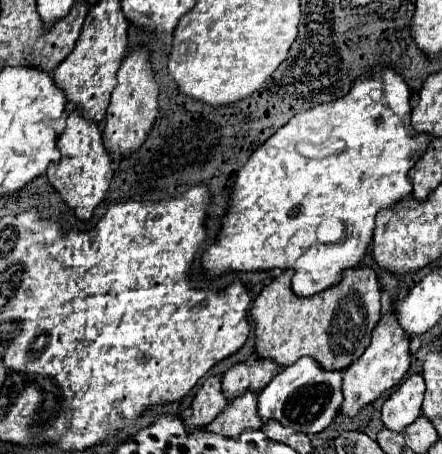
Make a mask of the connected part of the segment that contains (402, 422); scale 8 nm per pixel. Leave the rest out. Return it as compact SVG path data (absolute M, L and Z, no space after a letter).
M420 373L410 375L400 387L384 401L382 405L382 421L392 431L402 431L410 425L422 407L424 399L424 379Z

